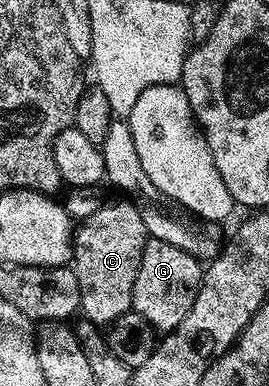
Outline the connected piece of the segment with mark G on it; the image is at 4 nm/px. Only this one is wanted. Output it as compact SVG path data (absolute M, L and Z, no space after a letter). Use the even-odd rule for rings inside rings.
M148 240L141 255L137 279L133 283L132 310L140 313L155 328L156 334L172 333L177 323L181 323L181 319L189 315L193 299L197 299L199 284L203 281L203 270L200 258L192 253L181 251L181 247L173 247L173 243Z

